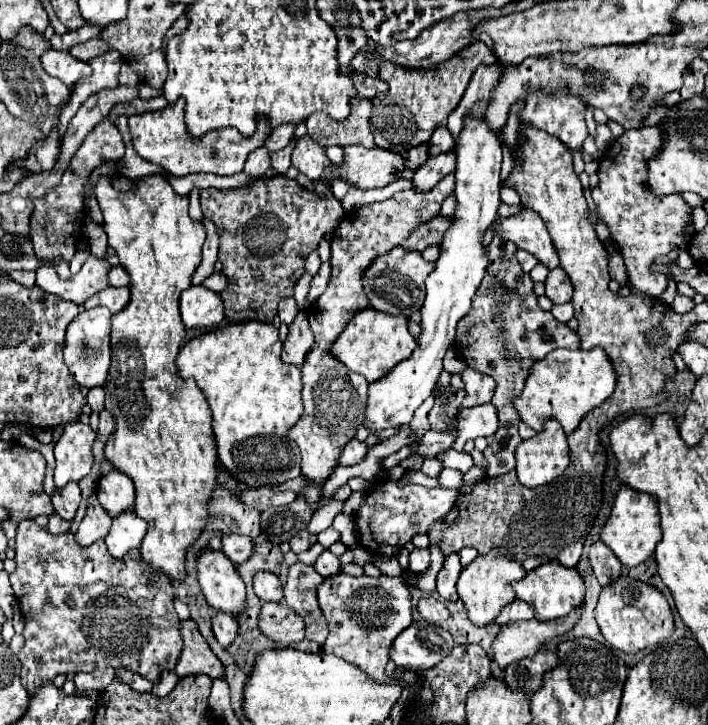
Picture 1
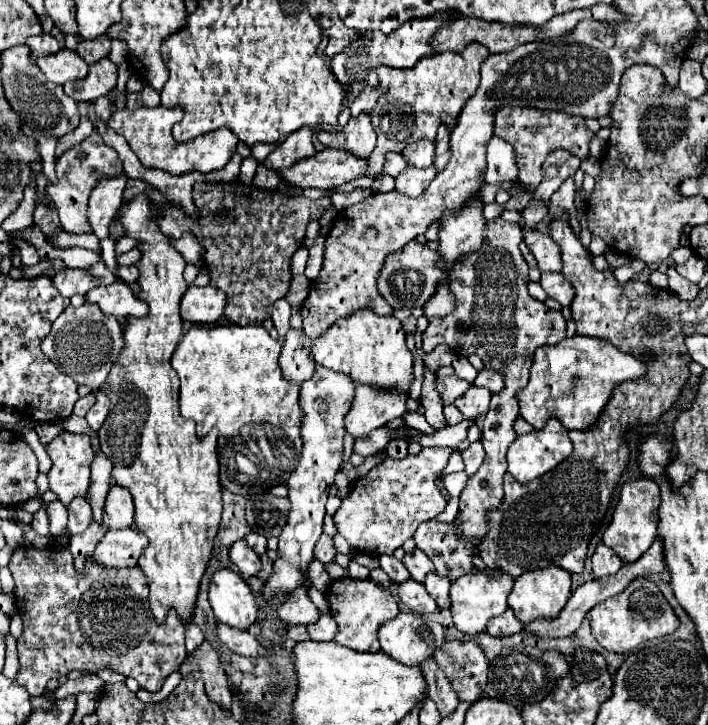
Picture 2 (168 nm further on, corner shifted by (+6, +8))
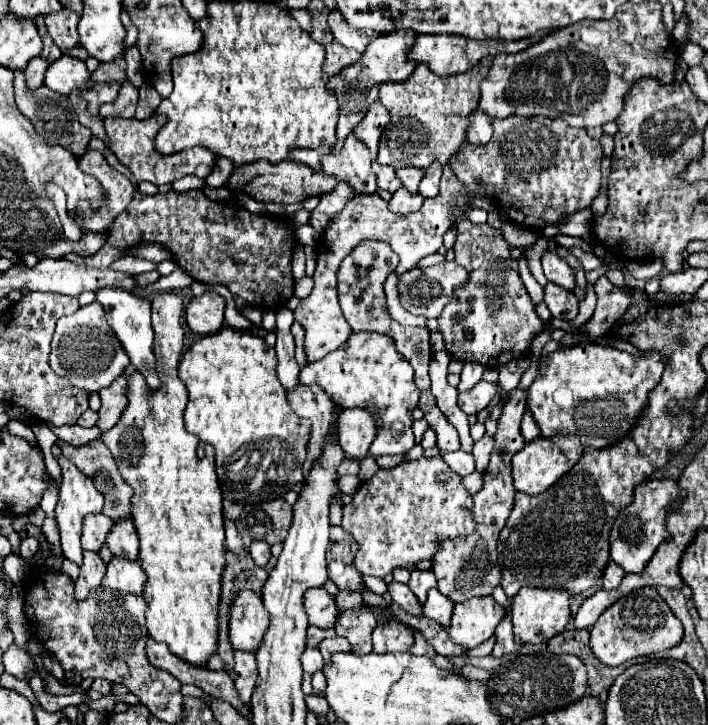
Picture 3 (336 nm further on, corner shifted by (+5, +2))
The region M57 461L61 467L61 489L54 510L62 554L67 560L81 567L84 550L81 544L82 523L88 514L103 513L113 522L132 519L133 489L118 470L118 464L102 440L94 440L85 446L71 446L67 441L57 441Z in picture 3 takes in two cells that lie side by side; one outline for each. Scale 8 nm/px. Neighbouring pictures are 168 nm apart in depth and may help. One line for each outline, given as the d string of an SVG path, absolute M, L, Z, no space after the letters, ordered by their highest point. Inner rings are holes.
M94 440L85 444L85 446L71 446L71 443L67 441L57 441L56 446L59 449L60 454L64 455L64 458L68 458L77 469L79 469L84 476L93 480L93 484L97 487L97 490L104 496L104 508L102 513L109 517L113 522L121 521L124 519L132 519L132 496L134 496L133 489L124 478L121 476L118 470L118 464L112 456L109 448L105 446L102 440Z
M57 454L57 461L61 467L62 481L61 489L58 491L58 502L54 510L58 533L60 533L60 544L62 554L67 560L81 567L83 563L84 550L81 544L82 523L88 514L102 513L104 508L104 496L101 494L93 480L84 476L68 458Z

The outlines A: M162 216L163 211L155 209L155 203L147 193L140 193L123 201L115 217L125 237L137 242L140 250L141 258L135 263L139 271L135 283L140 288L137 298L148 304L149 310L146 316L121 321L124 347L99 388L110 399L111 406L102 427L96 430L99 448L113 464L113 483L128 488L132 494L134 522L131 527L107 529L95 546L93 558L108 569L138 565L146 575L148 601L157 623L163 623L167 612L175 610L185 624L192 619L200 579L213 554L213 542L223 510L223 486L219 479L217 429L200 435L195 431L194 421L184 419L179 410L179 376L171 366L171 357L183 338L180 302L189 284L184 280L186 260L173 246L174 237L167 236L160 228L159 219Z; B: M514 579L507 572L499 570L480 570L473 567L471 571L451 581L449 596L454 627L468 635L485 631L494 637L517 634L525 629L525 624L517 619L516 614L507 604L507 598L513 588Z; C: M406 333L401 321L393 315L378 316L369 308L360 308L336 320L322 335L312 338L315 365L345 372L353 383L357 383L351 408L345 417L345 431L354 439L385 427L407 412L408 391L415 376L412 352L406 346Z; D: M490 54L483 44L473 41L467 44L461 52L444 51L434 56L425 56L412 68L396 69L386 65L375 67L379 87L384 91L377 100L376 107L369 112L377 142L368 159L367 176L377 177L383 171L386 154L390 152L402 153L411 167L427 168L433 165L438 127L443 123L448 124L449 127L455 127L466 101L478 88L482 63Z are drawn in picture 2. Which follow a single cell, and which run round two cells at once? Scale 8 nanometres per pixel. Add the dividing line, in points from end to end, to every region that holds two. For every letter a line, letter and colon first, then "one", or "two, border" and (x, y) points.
A: two, border (133, 522), (148, 541), (138, 557), (137, 564)
B: two, border (509, 607), (503, 612), (494, 615), (487, 622), (485, 631)
C: two, border (357, 384), (367, 383), (385, 389), (407, 391)
D: two, border (434, 141), (425, 138), (418, 139), (408, 144), (400, 152)

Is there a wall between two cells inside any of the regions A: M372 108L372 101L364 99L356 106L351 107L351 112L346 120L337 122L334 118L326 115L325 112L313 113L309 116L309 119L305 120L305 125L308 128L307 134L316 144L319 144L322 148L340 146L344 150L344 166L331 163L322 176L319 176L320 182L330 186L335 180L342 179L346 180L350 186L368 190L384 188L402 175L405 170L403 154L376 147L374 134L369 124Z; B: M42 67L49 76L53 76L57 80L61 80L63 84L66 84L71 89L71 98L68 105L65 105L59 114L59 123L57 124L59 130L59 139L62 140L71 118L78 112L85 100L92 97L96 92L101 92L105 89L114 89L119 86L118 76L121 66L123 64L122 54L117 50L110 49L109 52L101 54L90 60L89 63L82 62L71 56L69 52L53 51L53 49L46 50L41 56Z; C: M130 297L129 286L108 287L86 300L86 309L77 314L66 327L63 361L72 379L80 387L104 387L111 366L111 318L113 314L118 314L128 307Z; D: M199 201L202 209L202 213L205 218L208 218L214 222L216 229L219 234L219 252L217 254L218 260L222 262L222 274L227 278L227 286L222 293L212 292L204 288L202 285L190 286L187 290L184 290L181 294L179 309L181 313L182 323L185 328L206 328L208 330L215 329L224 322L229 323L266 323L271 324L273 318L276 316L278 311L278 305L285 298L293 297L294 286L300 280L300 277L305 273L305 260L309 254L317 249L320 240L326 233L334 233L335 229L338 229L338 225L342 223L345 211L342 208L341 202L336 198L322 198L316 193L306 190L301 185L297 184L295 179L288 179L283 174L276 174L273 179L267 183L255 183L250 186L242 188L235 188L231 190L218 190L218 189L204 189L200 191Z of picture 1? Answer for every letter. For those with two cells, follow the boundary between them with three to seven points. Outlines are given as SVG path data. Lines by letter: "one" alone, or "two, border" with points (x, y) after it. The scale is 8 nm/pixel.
A: two, border (343, 147), (350, 144), (359, 144), (367, 148), (375, 147)
B: two, border (89, 62), (92, 72), (86, 78), (79, 80), (72, 88)
C: two, border (86, 309), (101, 305), (112, 314)
D: two, border (220, 293), (223, 307), (225, 321)

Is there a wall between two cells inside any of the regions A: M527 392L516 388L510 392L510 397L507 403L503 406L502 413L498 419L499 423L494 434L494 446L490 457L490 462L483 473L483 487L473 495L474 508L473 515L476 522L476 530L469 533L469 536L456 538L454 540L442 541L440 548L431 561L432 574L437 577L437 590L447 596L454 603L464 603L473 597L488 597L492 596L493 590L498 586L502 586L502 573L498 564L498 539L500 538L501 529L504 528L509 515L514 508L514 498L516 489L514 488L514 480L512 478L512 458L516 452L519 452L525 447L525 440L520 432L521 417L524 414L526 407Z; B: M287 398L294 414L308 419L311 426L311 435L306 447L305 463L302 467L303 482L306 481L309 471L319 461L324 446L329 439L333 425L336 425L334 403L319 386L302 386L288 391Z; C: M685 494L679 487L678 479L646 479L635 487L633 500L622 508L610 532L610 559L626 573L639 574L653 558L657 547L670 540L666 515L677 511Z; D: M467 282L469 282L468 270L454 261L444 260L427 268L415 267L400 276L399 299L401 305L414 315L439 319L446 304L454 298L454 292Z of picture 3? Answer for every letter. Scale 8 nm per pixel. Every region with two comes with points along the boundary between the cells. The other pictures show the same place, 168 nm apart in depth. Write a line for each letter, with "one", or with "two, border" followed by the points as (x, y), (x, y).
A: one
B: one
C: one
D: one

